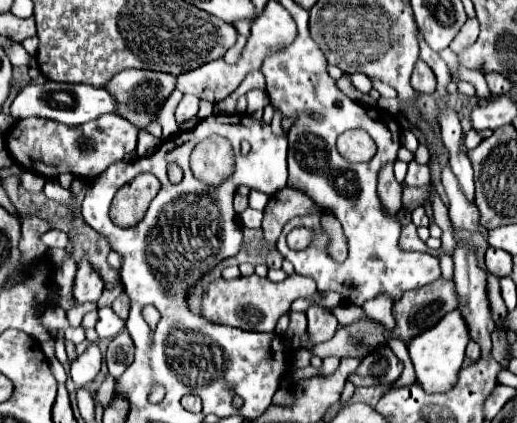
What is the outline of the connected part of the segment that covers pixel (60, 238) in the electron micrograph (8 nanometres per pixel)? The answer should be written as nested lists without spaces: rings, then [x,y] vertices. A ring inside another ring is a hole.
[[[52,229],[52,239],[54,239],[54,241],[46,241],[46,245],[48,245],[50,249],[52,249],[52,247],[66,249],[66,247],[68,247],[68,241],[70,241],[68,233],[64,233],[64,231],[58,231],[58,229]]]

